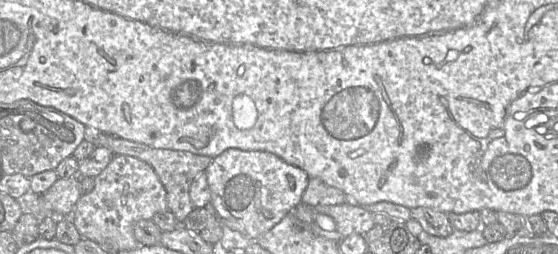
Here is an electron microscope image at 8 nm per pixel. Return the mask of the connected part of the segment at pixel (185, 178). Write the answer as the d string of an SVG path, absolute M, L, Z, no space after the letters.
M90 132L90 137L95 146L106 147L110 149L114 155L133 156L148 163L154 169L164 186L166 191L167 210L175 216L177 221L182 223L187 215L193 210L194 207L189 195L190 185L199 173L206 170L212 161L211 157L180 150L153 148L142 143L122 139L102 132Z

